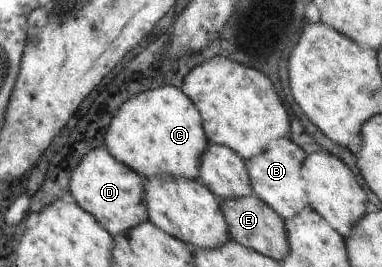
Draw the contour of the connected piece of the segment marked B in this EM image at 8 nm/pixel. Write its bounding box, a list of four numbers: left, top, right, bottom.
[244,138,312,219]

